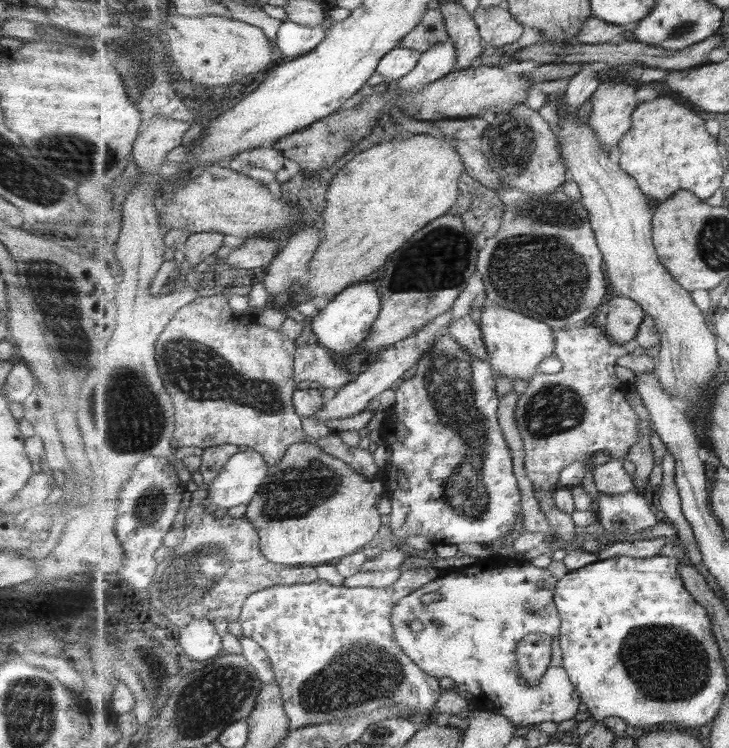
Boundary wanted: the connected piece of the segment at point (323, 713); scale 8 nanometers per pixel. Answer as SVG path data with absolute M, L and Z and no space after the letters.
M419 567L403 570L400 579L387 588L333 586L319 578L309 584L279 584L249 596L238 622L243 635L257 640L268 652L276 682L281 684L290 732L353 715L364 715L381 708L398 708L418 717L436 709L442 696L439 679L425 672L401 648L395 637L392 612L401 599L440 576L441 572L436 568Z

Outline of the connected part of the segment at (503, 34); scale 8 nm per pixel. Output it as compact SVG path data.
M499 6L487 10L480 7L473 18L486 46L501 48L523 36L524 26L515 20L508 8Z

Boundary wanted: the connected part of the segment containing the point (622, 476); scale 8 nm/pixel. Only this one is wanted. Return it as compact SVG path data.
M615 458L596 465L593 478L596 488L603 495L627 494L637 490L633 476L623 468L623 462Z

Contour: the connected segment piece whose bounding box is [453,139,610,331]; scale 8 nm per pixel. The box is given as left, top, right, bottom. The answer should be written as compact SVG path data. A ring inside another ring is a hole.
M453 139L453 144L465 162L468 176L495 189L505 201L501 231L481 250L477 262L489 298L499 306L545 321L557 331L579 327L604 309L610 285L604 254L581 200L573 200L561 188L541 195L523 192L501 180L481 148L475 150L461 139Z

